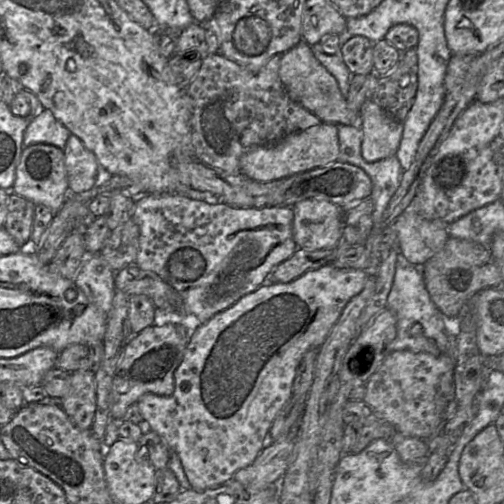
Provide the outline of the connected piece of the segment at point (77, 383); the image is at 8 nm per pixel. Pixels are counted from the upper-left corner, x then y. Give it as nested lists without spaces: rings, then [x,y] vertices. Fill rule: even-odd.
[[[78,370],[70,373],[71,388],[60,400],[61,407],[82,430],[93,424],[96,411],[95,375],[93,370]]]

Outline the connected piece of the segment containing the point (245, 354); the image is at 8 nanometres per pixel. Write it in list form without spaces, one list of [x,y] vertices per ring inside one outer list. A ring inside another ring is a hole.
[[[331,263],[318,269],[311,269],[302,276],[288,283],[263,284],[255,291],[246,294],[227,309],[217,313],[203,323],[190,337],[182,360],[174,372],[173,382],[169,388],[158,393],[144,394],[136,405],[143,417],[141,425],[146,430],[156,432],[166,442],[170,450],[176,453],[183,466],[184,473],[191,488],[203,491],[215,488],[233,478],[240,469],[249,466],[267,445],[269,429],[291,396],[297,369],[304,355],[311,349],[318,349],[339,319],[349,301],[359,294],[366,285],[369,274],[361,269],[340,269]]]

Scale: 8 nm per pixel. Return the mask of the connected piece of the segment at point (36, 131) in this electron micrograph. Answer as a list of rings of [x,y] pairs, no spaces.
[[[44,109],[27,126],[23,145],[25,148],[33,144],[44,143],[63,149],[70,134],[70,131],[54,117],[50,110]]]

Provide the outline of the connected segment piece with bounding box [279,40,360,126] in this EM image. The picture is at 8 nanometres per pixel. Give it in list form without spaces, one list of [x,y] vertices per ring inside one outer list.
[[[304,40],[282,54],[279,77],[291,100],[315,114],[322,123],[359,125],[360,113],[349,107],[334,76],[316,59],[312,47]]]

